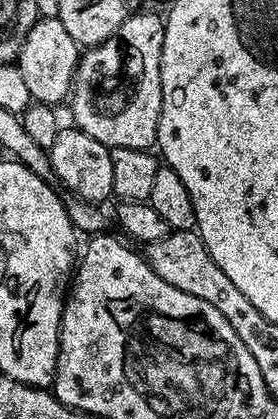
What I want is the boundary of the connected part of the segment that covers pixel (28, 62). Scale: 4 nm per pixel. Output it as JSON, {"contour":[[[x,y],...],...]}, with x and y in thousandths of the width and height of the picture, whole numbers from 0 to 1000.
{"contour":[[[144,43],[104,69],[90,98],[76,107],[76,126],[61,155],[76,165],[76,186],[104,212],[115,239],[129,246],[212,251],[255,224],[255,200],[270,196],[270,169],[284,160],[291,115],[248,88],[234,60],[209,43]]]}

